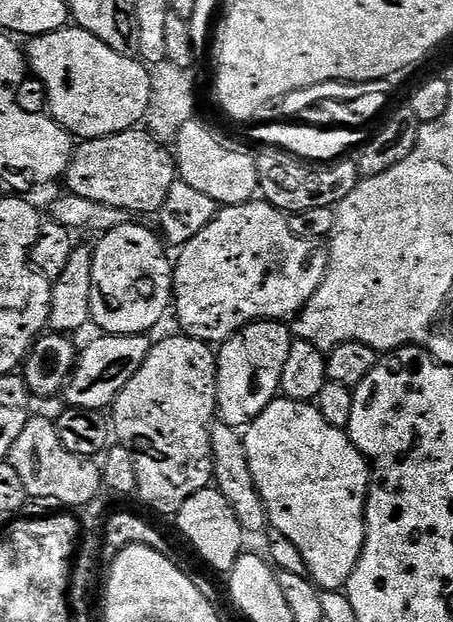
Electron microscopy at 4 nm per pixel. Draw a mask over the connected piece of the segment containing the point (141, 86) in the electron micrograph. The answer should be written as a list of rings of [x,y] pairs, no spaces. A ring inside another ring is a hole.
[[[78,28],[54,30],[28,42],[27,64],[51,97],[49,113],[76,139],[133,130],[146,119],[151,106],[151,71],[138,57],[113,52],[109,44]]]

